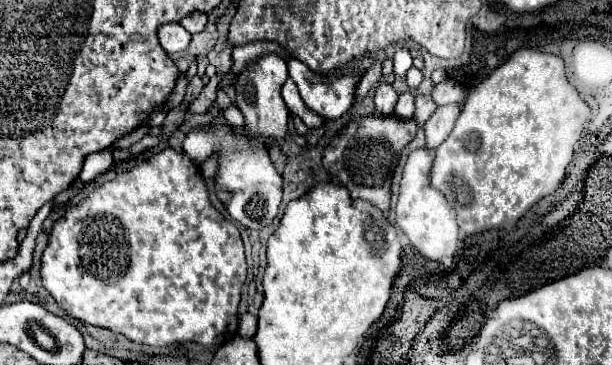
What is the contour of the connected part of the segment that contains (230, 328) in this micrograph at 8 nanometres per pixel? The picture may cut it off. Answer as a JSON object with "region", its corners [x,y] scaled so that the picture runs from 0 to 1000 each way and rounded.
{"region":[[[281,405],[258,416],[190,493],[167,504],[127,564],[118,564],[78,647],[65,756],[85,816],[124,877],[203,915],[239,948],[284,937],[366,942],[389,904],[389,827],[402,767],[402,707],[392,636],[346,570],[324,455]]]}

